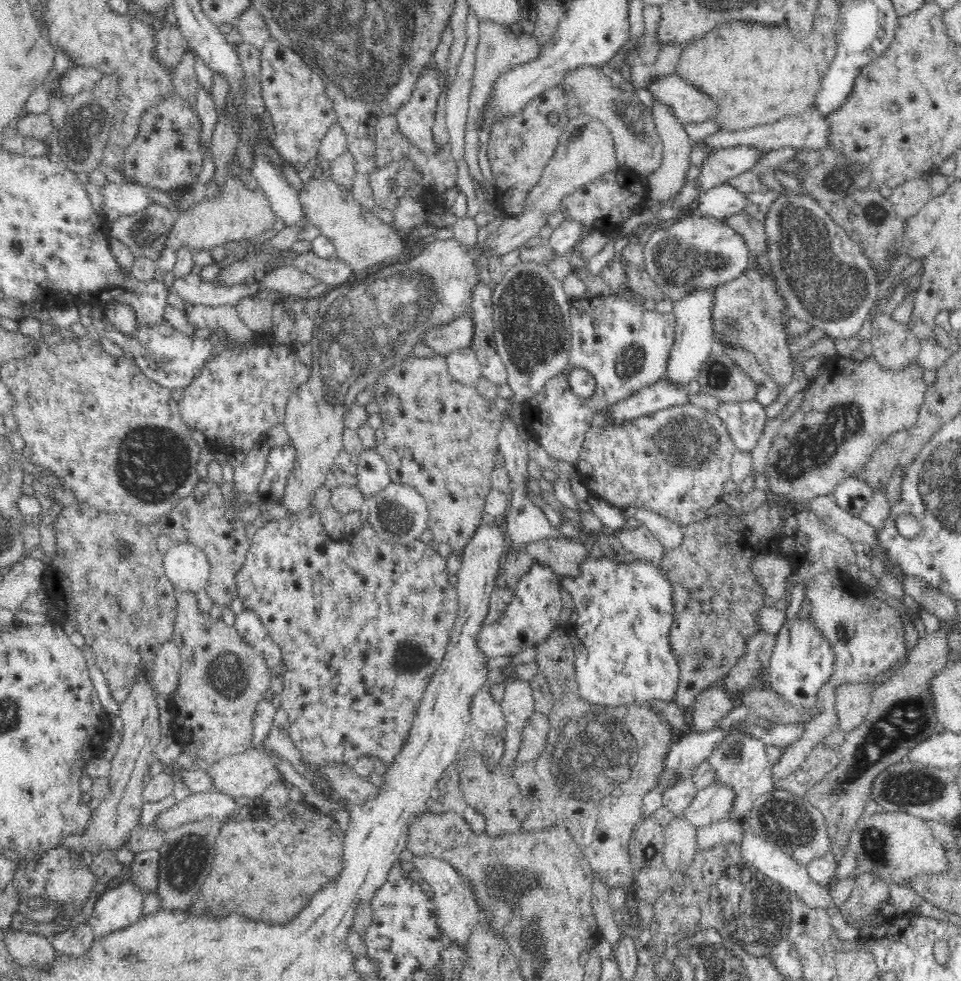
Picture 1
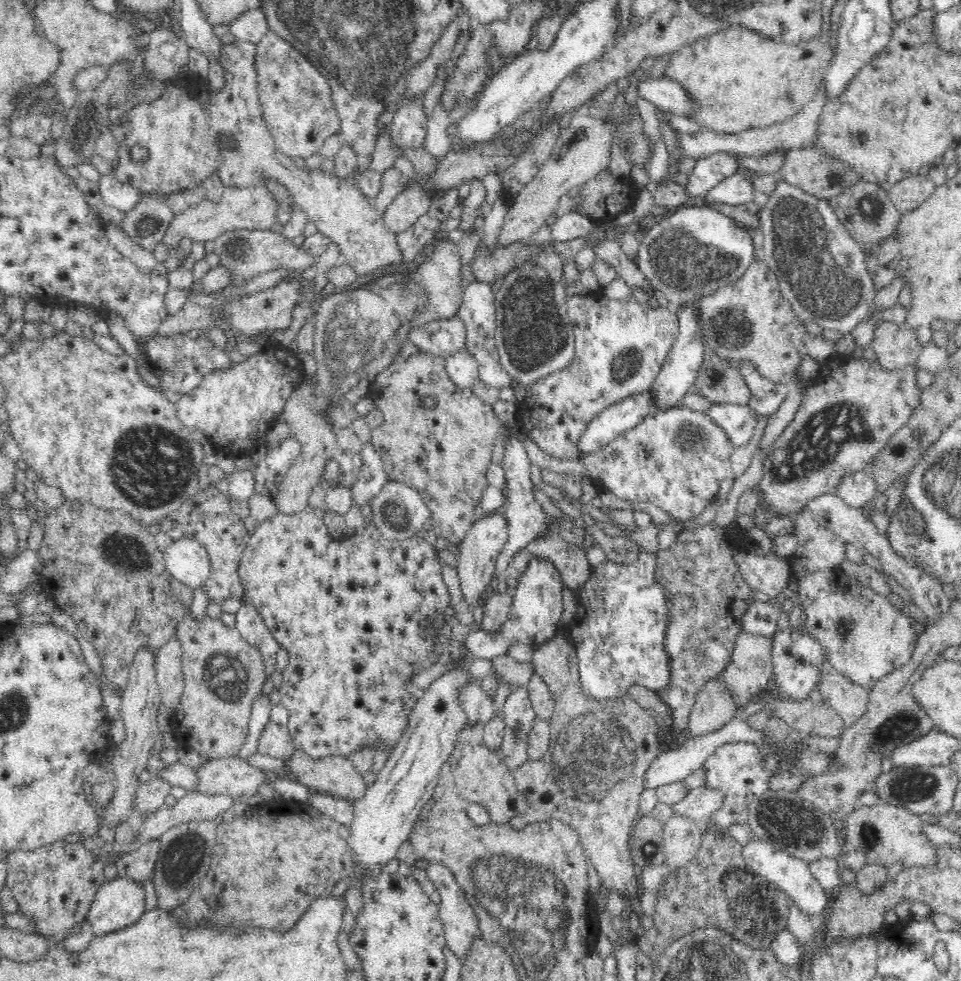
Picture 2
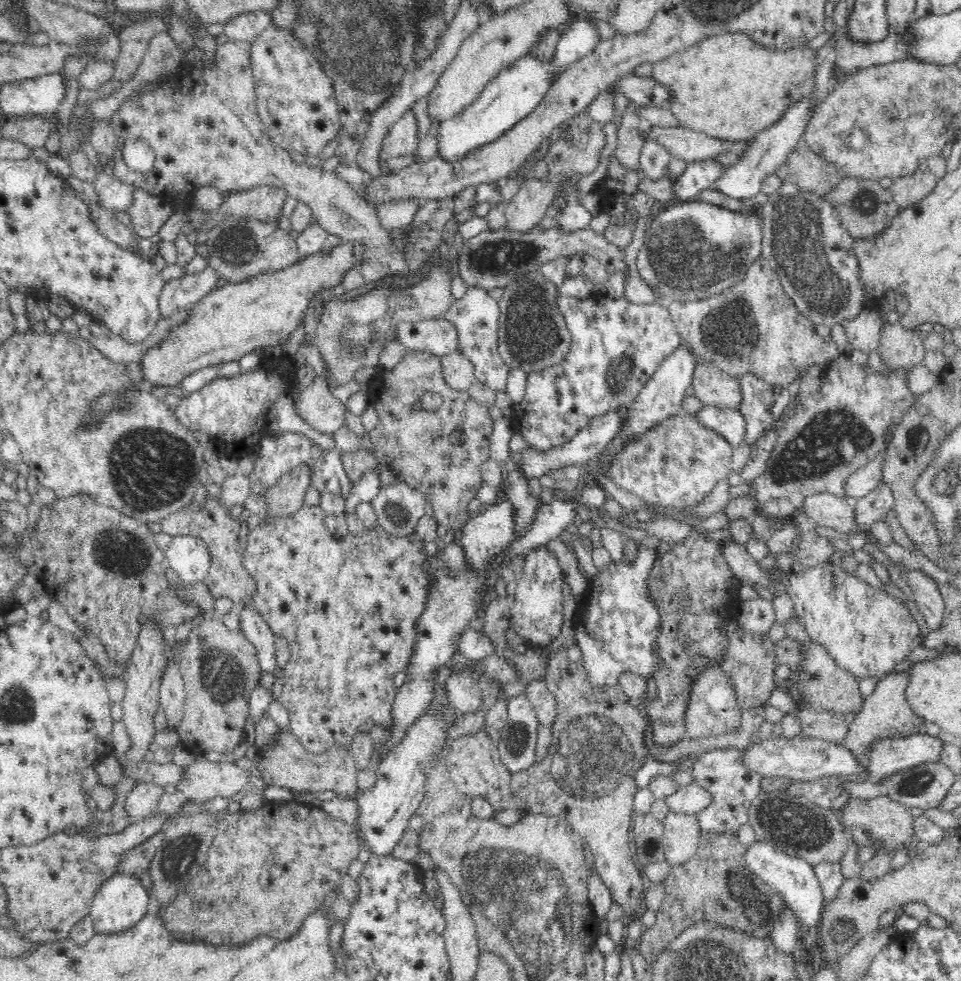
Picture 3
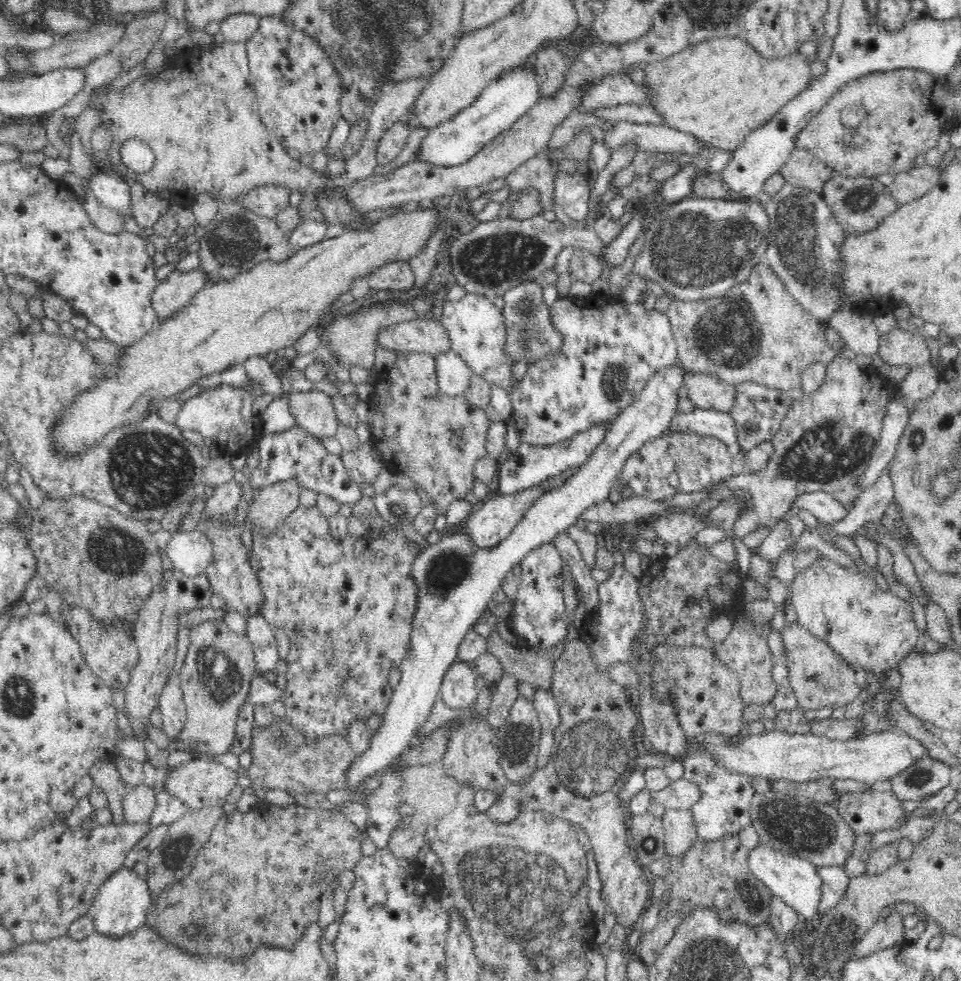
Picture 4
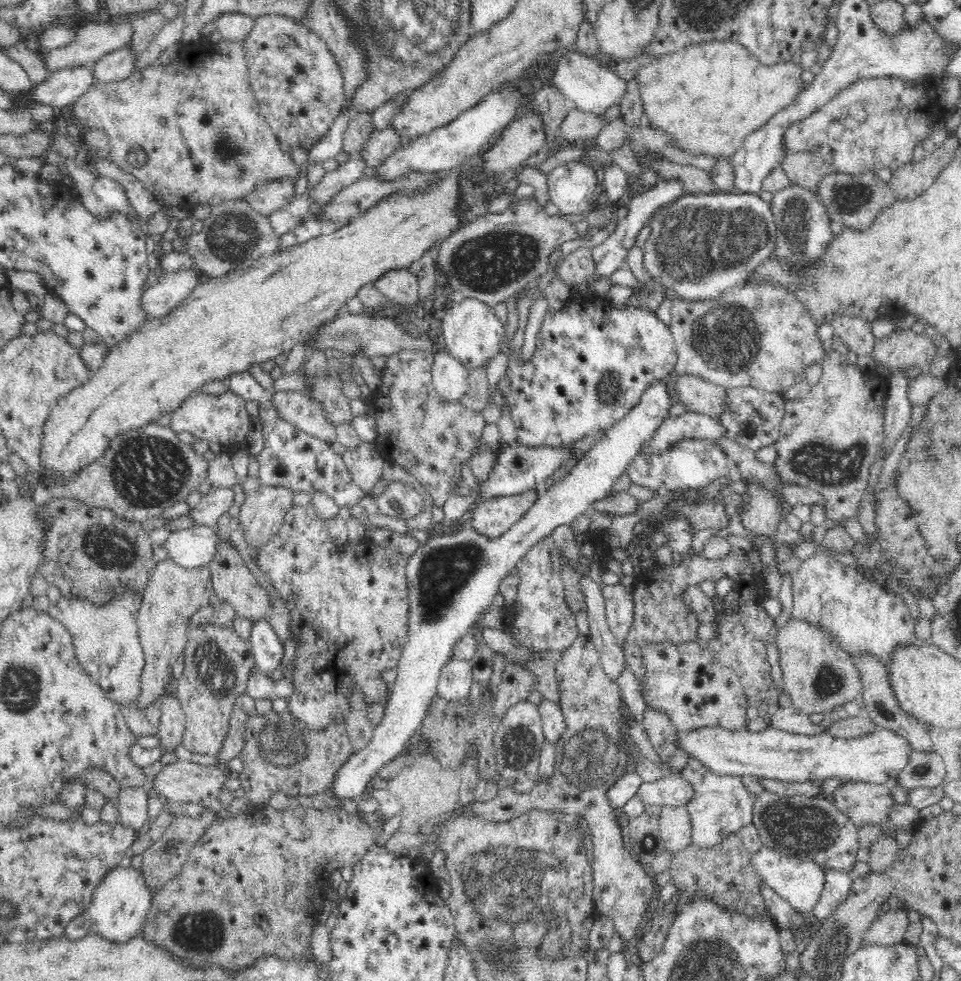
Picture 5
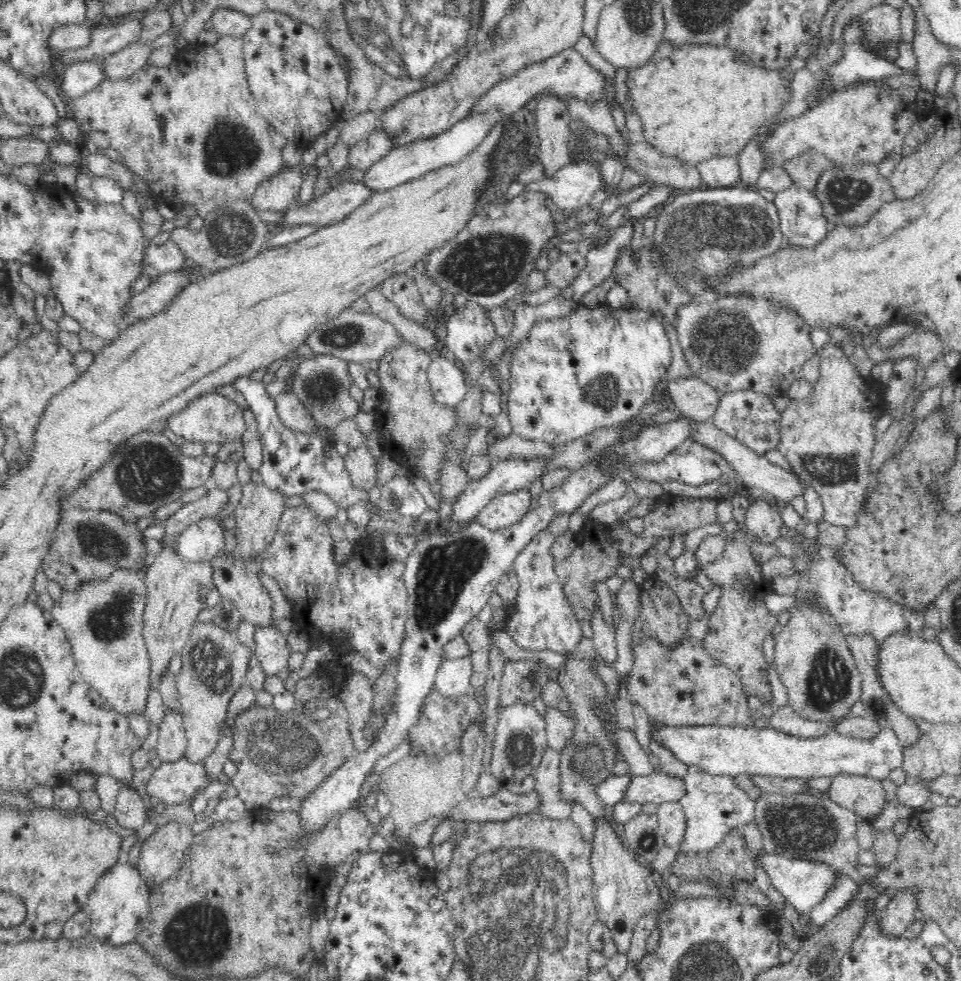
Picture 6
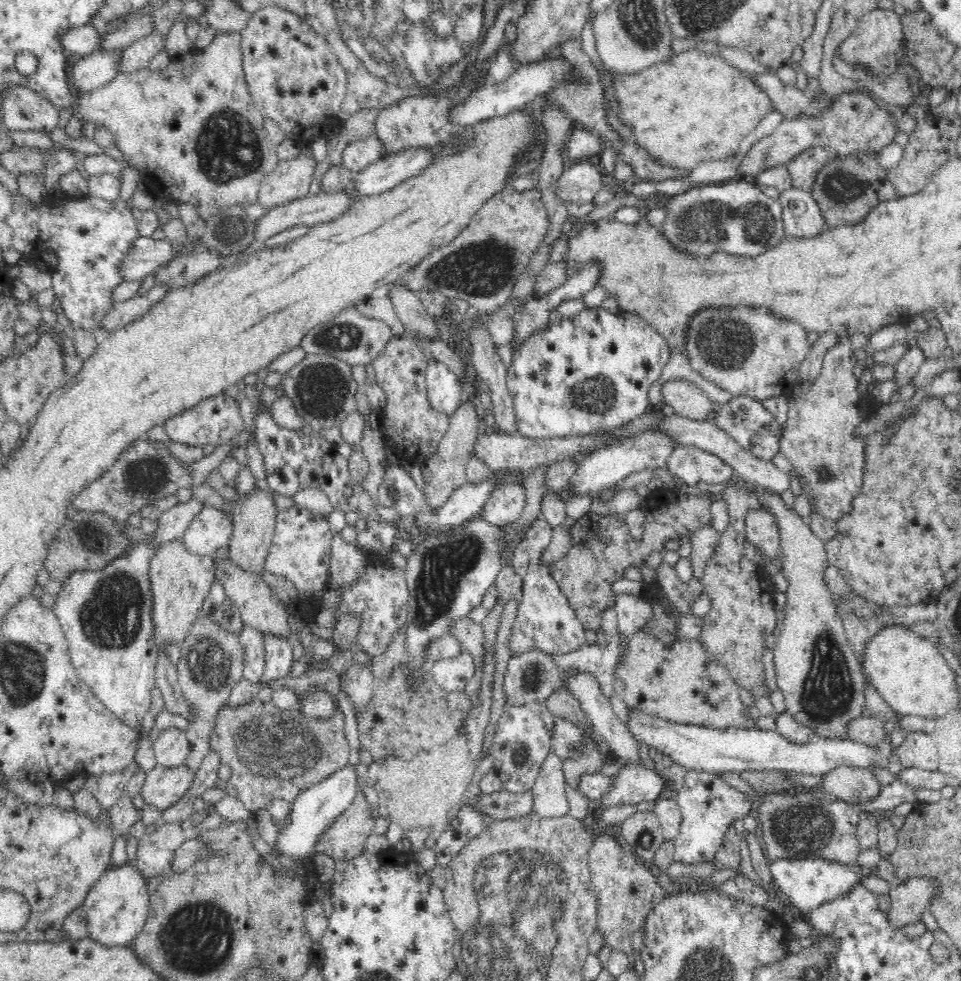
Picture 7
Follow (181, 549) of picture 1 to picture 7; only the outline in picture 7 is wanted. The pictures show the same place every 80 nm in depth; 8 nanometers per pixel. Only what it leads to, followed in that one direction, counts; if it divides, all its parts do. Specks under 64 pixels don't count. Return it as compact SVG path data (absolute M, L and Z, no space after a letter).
M204 504L185 529L182 539L190 553L212 556L229 545L232 529L231 512L226 515Z

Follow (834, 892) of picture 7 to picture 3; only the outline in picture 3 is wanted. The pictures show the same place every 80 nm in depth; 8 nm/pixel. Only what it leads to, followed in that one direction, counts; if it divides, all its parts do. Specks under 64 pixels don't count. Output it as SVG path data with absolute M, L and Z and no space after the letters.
M758 840L747 848L745 860L747 868L776 890L784 899L785 906L793 910L804 926L813 930L821 922L825 907L824 895L813 866L808 861L801 860L798 856L790 856L789 853L782 852L782 849L774 848L769 842Z

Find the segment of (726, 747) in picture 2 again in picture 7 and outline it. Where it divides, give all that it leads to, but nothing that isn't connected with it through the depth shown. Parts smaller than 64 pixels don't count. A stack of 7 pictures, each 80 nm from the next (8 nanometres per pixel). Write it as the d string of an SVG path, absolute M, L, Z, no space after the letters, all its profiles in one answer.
M687 769L675 799L682 811L682 822L674 840L673 860L684 865L713 862L734 819L742 819L749 811L755 813L755 803L751 798L729 786L720 775L694 769Z

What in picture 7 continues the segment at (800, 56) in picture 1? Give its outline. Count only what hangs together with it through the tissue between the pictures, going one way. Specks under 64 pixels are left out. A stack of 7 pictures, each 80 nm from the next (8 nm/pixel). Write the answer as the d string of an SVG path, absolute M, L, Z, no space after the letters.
M700 47L634 74L615 74L613 88L619 101L619 119L623 127L633 128L635 138L632 141L644 147L656 161L686 171L691 171L701 162L737 154L742 139L774 110L770 97L752 75L730 65L722 56L706 54Z

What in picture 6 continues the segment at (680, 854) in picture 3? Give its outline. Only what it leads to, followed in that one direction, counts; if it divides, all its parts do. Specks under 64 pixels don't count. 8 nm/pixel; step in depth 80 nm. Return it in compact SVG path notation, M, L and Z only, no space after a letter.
M676 802L659 804L656 815L665 844L678 850L686 832L686 815L682 805Z

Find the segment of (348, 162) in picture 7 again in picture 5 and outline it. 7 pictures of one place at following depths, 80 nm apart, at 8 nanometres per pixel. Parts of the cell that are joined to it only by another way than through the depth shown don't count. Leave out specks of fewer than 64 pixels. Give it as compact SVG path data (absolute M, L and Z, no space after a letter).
M390 126L384 130L374 129L362 150L357 154L362 157L366 166L378 167L384 160L388 160L392 152L398 150L402 144L400 133L394 127Z

